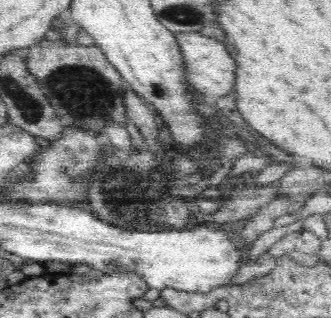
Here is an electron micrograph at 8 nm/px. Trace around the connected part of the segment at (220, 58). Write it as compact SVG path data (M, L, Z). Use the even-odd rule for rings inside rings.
M174 32L174 34L184 55L188 83L192 83L196 89L211 99L226 96L228 92L235 90L236 60L228 53L228 48L223 42L206 38L199 32Z

